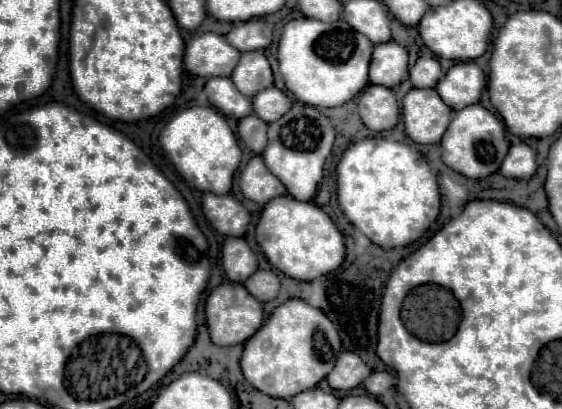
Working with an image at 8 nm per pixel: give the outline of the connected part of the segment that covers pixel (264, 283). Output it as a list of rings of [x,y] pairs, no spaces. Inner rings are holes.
[[[259,269],[245,281],[245,287],[255,299],[265,303],[265,301],[271,301],[271,299],[277,297],[277,293],[279,293],[279,277],[273,271]]]

